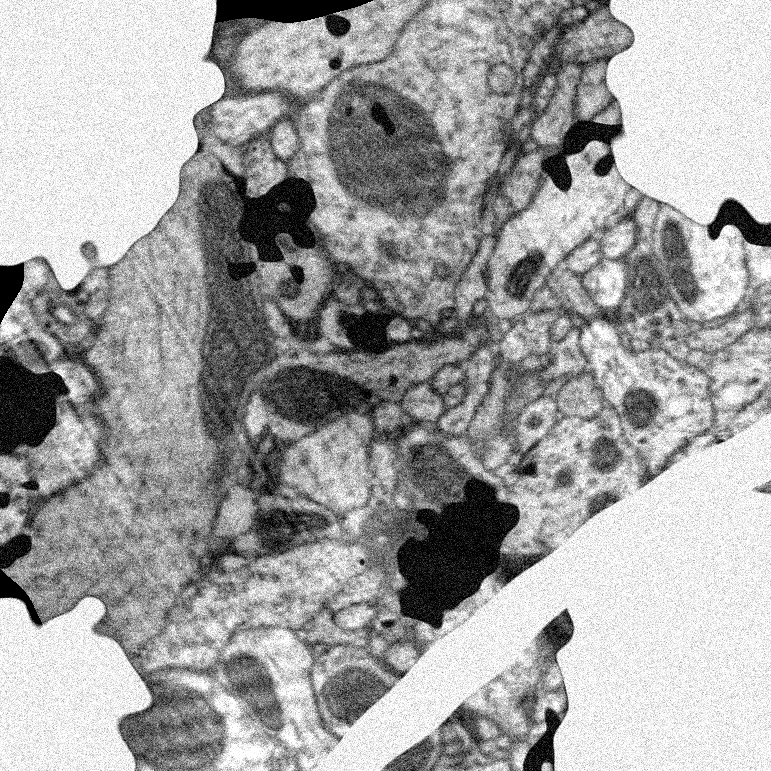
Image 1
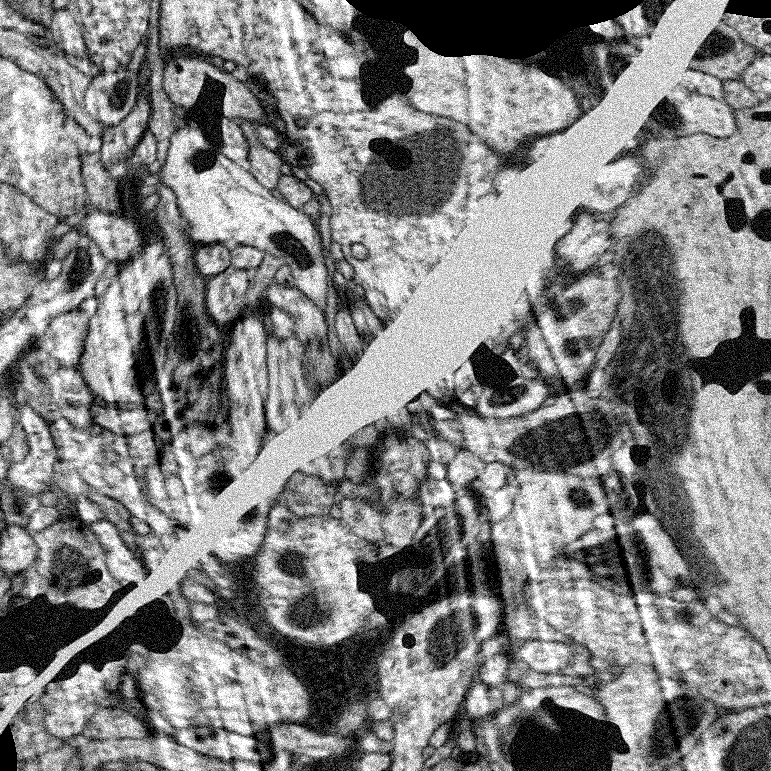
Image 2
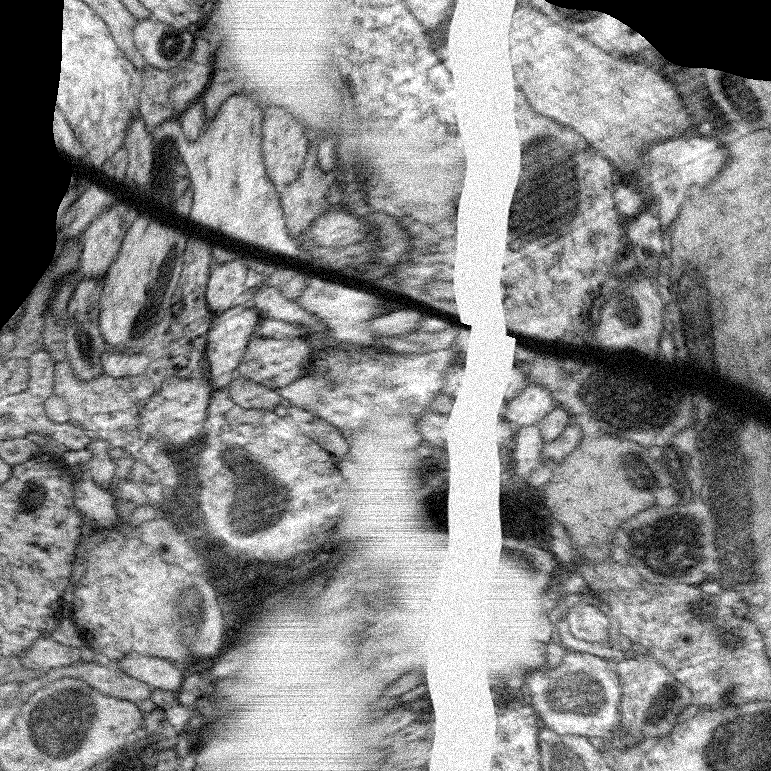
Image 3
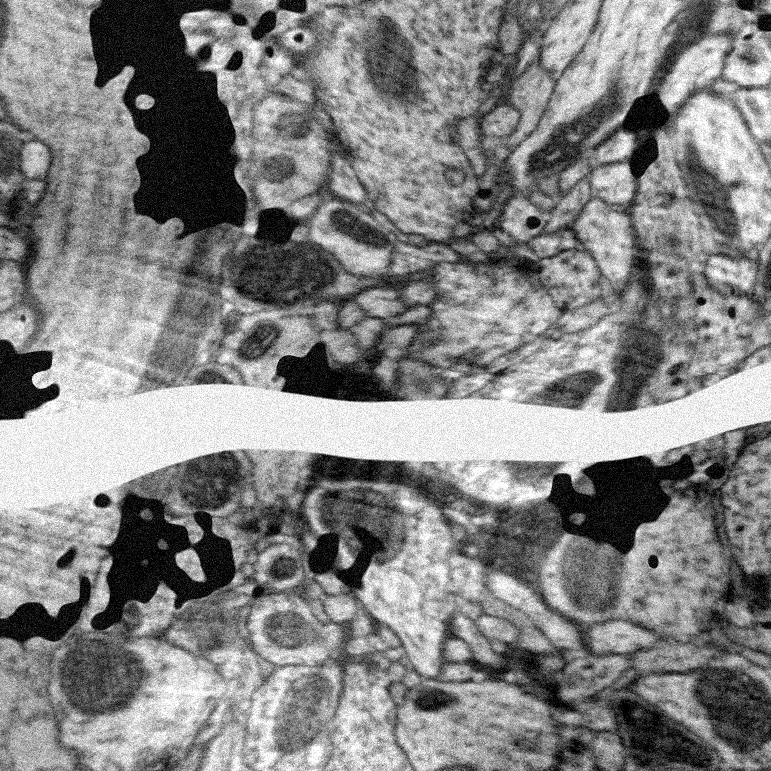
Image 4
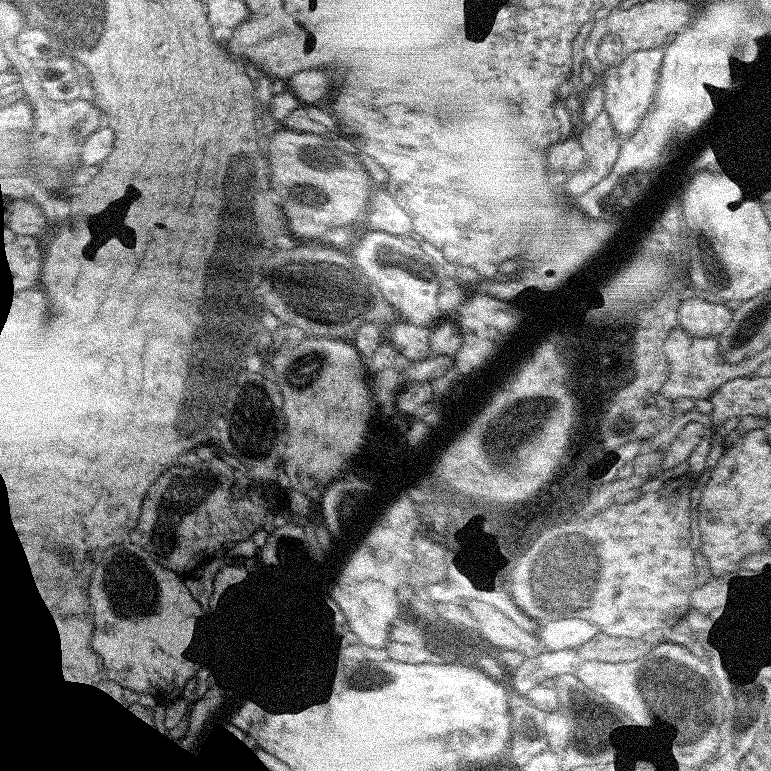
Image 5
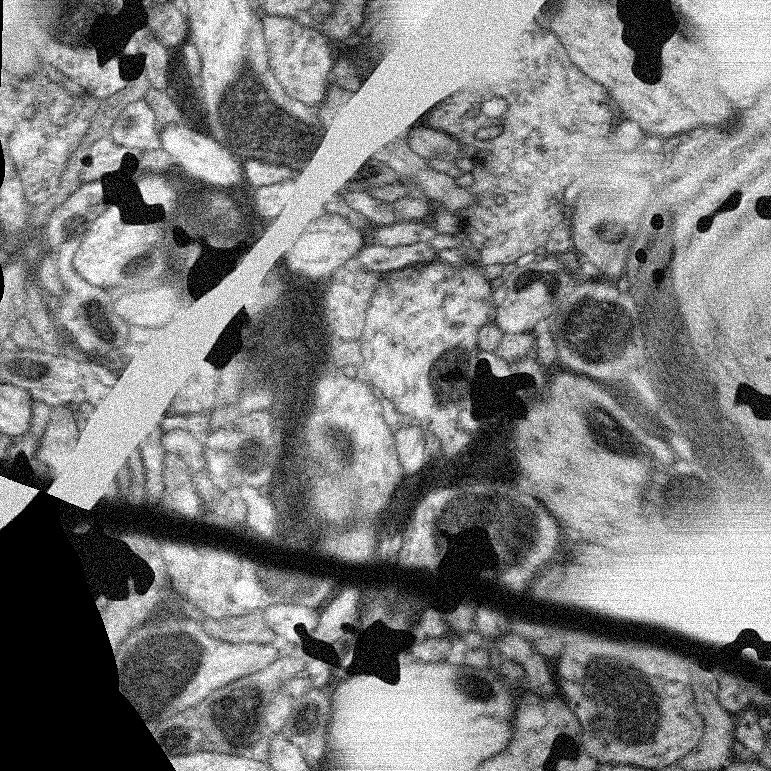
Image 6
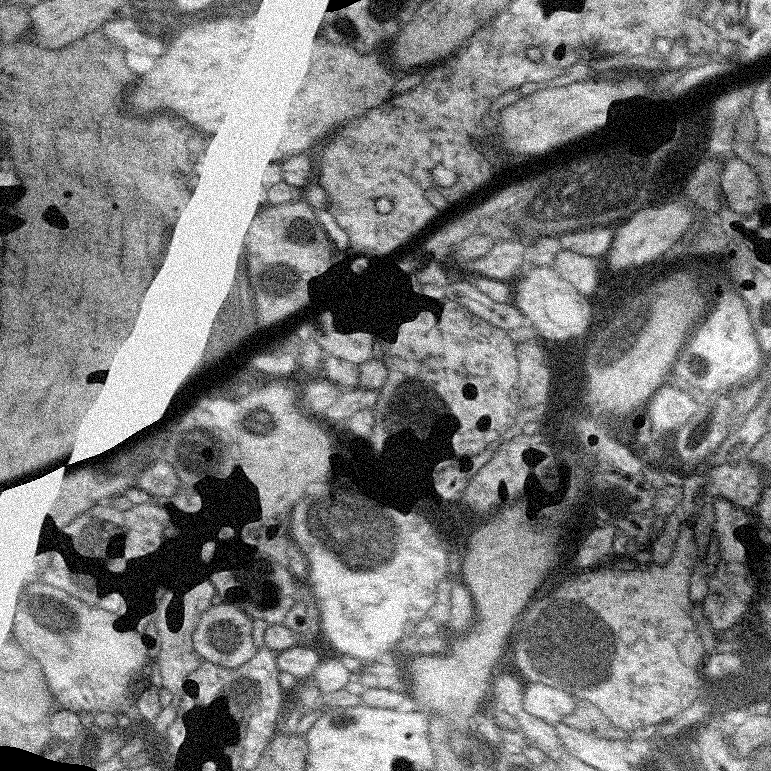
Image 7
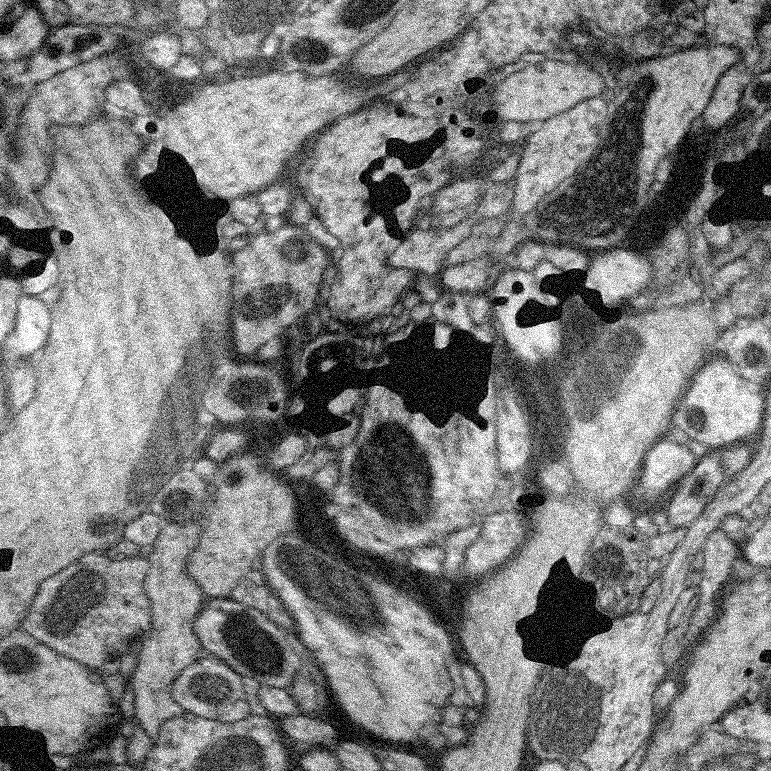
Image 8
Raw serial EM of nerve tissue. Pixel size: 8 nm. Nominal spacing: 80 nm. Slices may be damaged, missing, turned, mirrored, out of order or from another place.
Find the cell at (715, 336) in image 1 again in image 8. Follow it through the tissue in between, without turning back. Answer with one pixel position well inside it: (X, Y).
(666, 465)

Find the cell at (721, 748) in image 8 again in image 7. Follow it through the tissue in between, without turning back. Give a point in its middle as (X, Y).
(759, 729)

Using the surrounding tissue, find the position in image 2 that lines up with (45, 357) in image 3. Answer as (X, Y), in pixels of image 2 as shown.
(35, 423)

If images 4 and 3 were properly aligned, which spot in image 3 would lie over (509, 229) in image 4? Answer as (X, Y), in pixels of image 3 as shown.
(352, 306)

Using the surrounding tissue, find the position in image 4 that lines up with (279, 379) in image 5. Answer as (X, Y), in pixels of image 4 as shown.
(234, 362)

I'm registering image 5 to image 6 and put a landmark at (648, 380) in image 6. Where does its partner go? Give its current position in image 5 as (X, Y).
(265, 318)

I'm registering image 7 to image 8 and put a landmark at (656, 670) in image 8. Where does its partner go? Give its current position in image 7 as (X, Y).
(694, 639)

